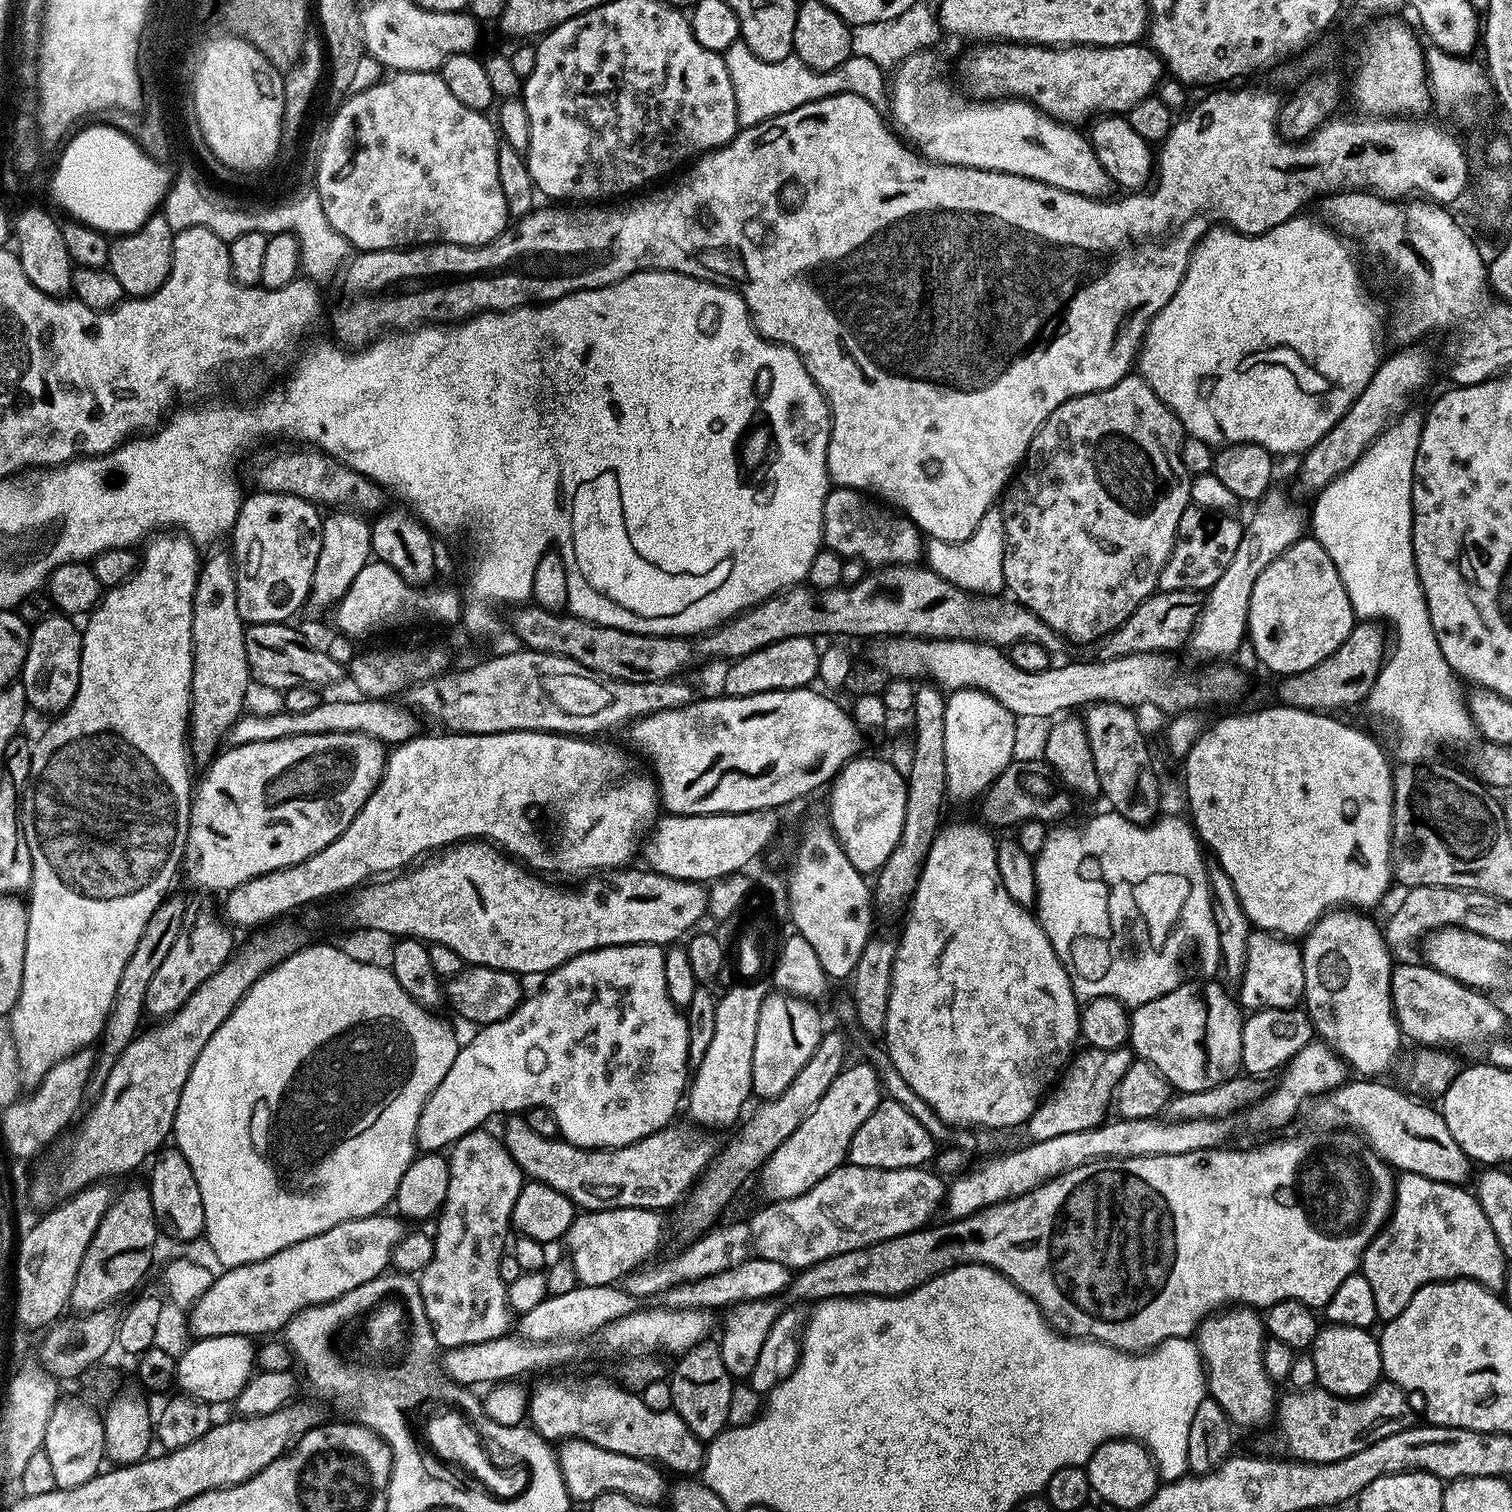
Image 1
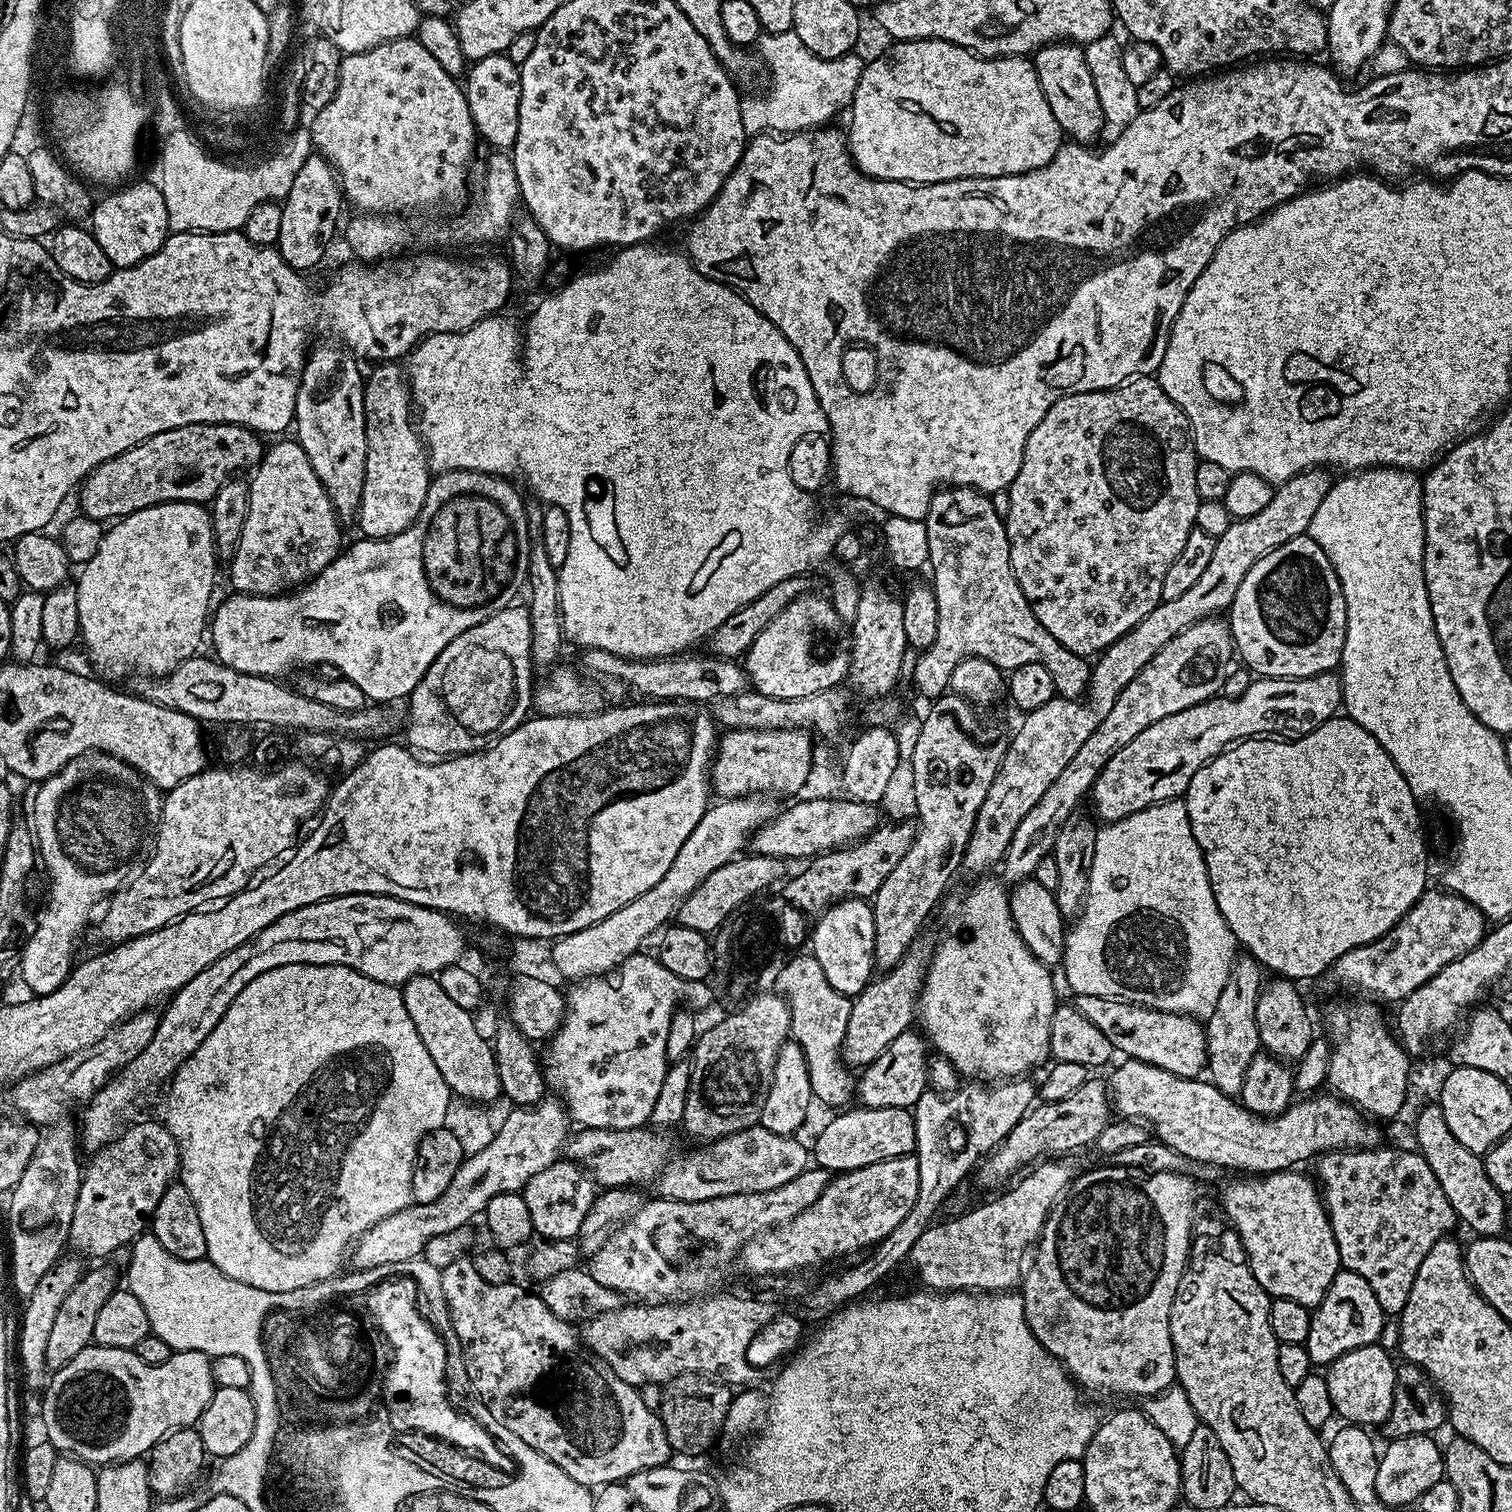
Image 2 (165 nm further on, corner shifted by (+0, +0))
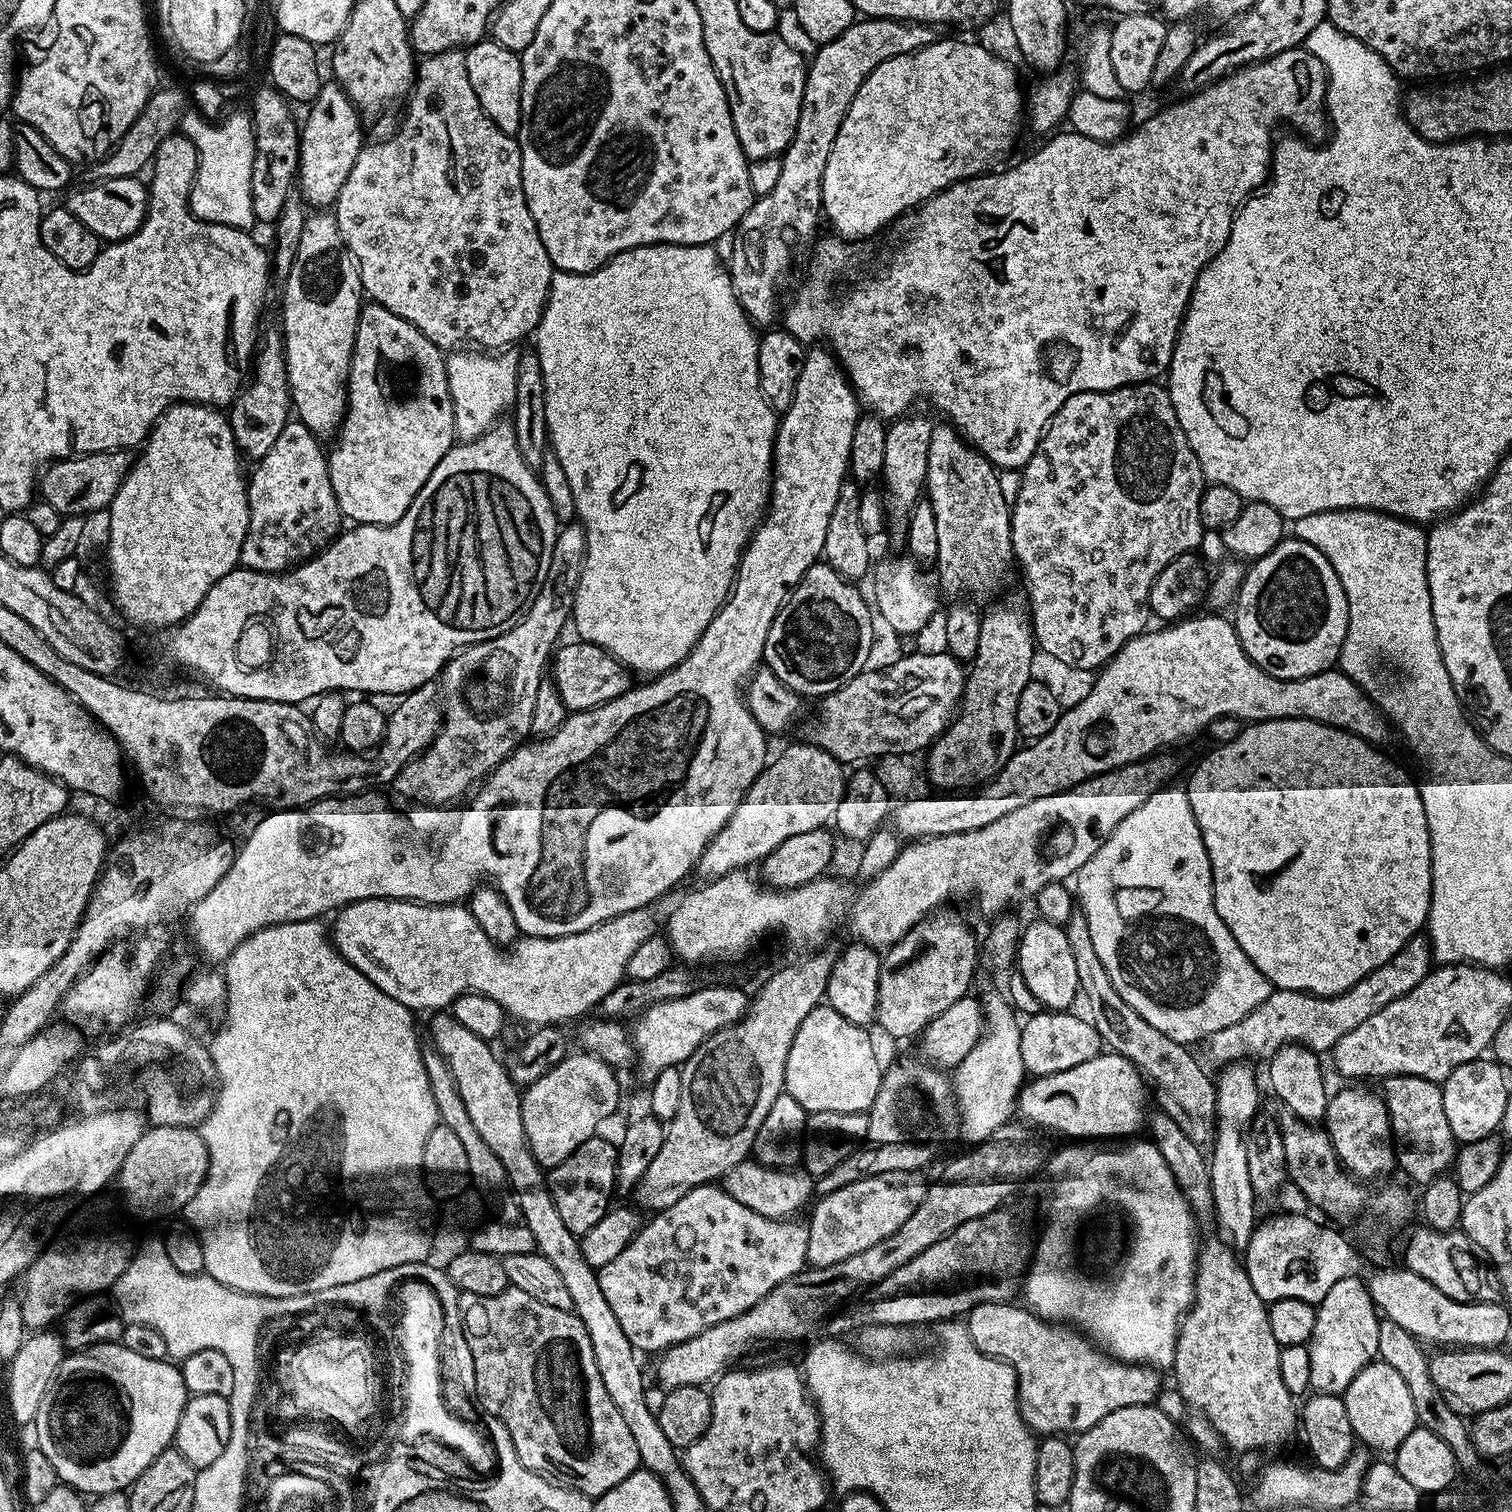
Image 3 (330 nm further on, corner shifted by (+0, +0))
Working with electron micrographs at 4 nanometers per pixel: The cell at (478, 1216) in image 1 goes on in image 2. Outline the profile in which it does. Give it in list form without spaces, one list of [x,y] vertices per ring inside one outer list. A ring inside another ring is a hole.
[[[472,1258],[453,1262],[450,1266],[441,1268],[440,1273],[442,1274],[442,1291],[446,1293],[446,1306],[450,1314],[450,1322],[454,1322],[454,1334],[458,1334],[458,1338],[462,1342],[462,1354],[466,1362],[466,1374],[471,1391],[483,1398],[485,1406],[496,1413],[507,1431],[518,1434],[518,1438],[522,1438],[522,1442],[526,1442],[526,1446],[535,1448],[538,1454],[542,1454],[550,1462],[554,1462],[554,1466],[558,1466],[558,1470],[570,1474],[570,1478],[574,1478],[574,1482],[584,1484],[590,1490],[599,1489],[605,1484],[619,1484],[627,1481],[628,1476],[636,1474],[638,1470],[657,1468],[673,1459],[674,1453],[664,1429],[663,1419],[657,1413],[649,1410],[646,1402],[642,1402],[639,1391],[633,1385],[622,1382],[622,1378],[618,1378],[618,1374],[614,1374],[614,1370],[610,1370],[610,1366],[606,1366],[606,1362],[584,1343],[578,1335],[577,1329],[575,1332],[572,1329],[575,1327],[569,1321],[558,1318],[558,1314],[554,1314],[554,1310],[550,1310],[550,1306],[546,1306],[546,1302],[542,1302],[539,1294],[519,1288],[519,1283],[516,1282],[511,1284],[486,1282],[486,1278],[476,1267],[475,1259]]]

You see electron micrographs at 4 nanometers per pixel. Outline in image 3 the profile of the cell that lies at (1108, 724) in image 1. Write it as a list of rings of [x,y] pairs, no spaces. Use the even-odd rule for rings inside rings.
[[[943,423],[934,424],[924,489],[934,509],[934,522],[937,523],[938,554],[934,559],[934,570],[941,591],[970,590],[976,596],[988,596],[999,588],[1006,570],[1014,562],[1011,505],[1008,505],[1002,495],[996,466],[964,440],[951,423]]]

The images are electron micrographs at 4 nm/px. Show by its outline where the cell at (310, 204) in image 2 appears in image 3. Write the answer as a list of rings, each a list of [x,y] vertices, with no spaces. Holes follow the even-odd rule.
[[[321,83],[315,89],[315,96],[306,110],[308,117],[302,120],[299,129],[298,195],[305,205],[324,210],[335,205],[342,190],[342,182],[346,182],[350,170],[354,170],[354,162],[358,162],[358,154],[366,143],[366,137],[360,133],[360,113],[356,111],[344,87],[338,83]]]

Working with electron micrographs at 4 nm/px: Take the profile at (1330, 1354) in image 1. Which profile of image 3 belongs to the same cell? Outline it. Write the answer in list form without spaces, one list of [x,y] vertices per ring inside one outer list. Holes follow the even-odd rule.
[[[1379,1358],[1354,1374],[1354,1382],[1346,1386],[1342,1397],[1355,1439],[1373,1453],[1395,1453],[1396,1448],[1406,1442],[1406,1434],[1410,1434],[1418,1426],[1414,1402],[1410,1399],[1409,1388],[1406,1387],[1406,1378],[1401,1378],[1394,1366]]]

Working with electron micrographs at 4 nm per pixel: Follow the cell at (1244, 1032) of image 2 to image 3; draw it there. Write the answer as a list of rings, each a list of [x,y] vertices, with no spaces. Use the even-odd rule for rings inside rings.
[[[1233,1062],[1219,1069],[1216,1086],[1216,1134],[1210,1145],[1210,1188],[1214,1221],[1220,1226],[1219,1239],[1234,1250],[1247,1249],[1258,1223],[1254,1186],[1250,1186],[1250,1170],[1246,1170],[1248,1135],[1260,1108],[1260,1084],[1256,1072],[1248,1062]],[[1249,1064],[1249,1065],[1248,1065]],[[1260,1108],[1260,1109],[1259,1109]],[[1212,1151],[1212,1152],[1211,1152]]]

